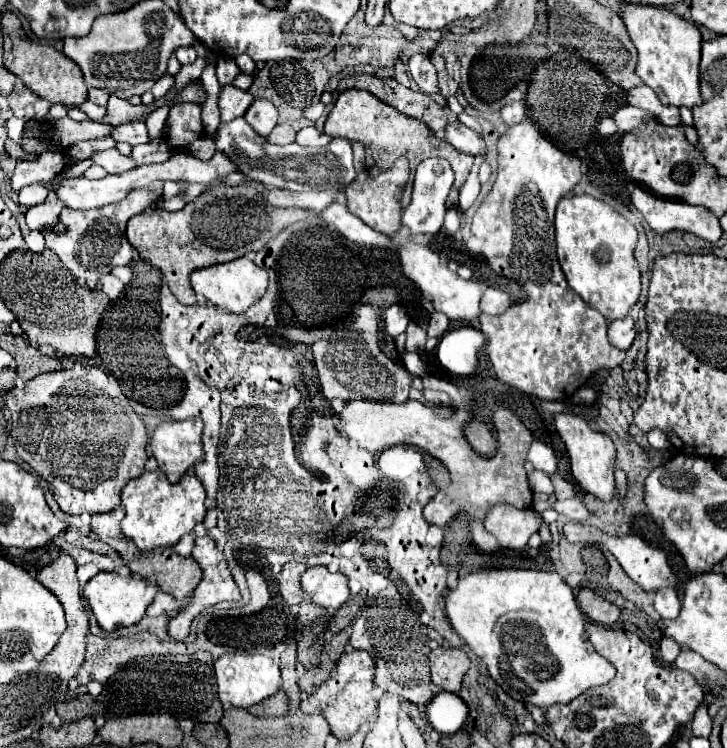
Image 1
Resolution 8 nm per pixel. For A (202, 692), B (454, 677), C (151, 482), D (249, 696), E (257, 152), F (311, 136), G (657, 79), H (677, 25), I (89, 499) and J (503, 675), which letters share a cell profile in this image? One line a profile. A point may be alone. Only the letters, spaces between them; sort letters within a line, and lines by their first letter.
A
B
C
D
E
F
G H
I
J

